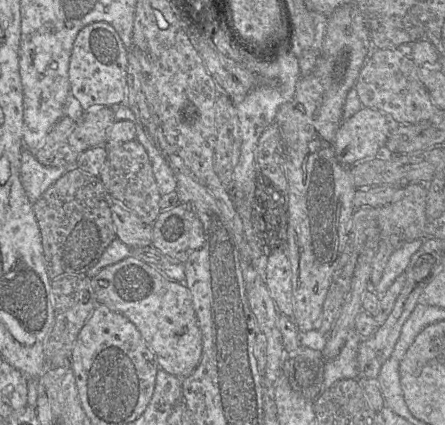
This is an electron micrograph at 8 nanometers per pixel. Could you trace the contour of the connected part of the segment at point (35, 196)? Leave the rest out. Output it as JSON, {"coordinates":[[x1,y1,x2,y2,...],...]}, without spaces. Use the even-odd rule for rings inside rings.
{"coordinates":[[24,148,20,162,20,179,31,204,34,205,43,193,69,169,70,167,66,166,43,166,32,151]]}

